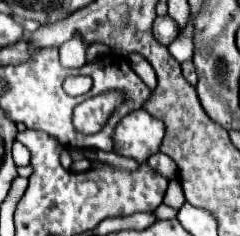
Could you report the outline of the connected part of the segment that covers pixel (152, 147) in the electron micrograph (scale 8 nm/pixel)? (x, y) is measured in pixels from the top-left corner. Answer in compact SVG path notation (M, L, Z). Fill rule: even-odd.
M139 108L139 112L129 112L115 128L115 154L133 158L143 164L149 156L159 152L159 144L165 136L165 124Z

